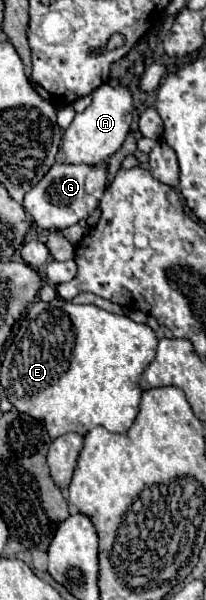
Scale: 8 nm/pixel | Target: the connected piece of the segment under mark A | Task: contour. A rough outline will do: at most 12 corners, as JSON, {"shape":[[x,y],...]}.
{"shape":[[104,83],[62,135],[66,163],[104,163],[132,125],[130,87]]}

